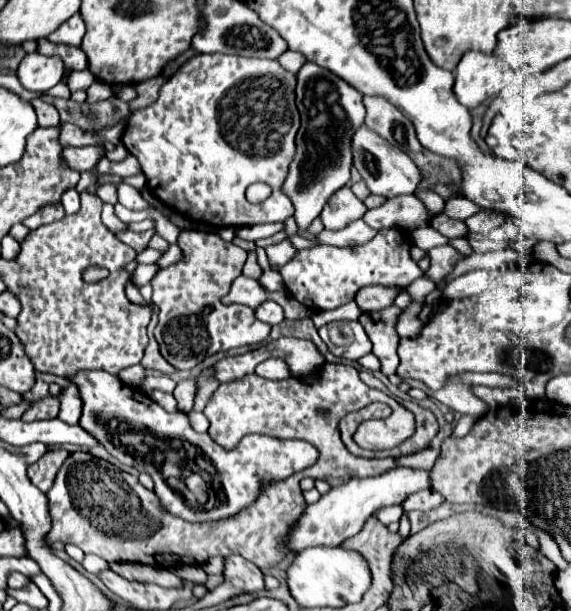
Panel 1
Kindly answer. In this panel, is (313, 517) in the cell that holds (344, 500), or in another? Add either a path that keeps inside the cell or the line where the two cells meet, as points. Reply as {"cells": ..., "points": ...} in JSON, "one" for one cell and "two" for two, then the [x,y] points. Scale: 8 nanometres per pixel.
{"cells":"one","points":[[317,517]]}

